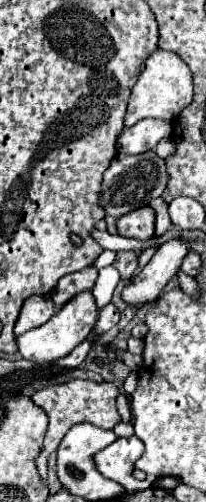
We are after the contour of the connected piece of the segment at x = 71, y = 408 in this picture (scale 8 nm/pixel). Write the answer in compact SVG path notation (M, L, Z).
M71 379L67 383L59 383L59 385L47 385L39 391L35 391L31 395L31 399L45 409L47 417L49 417L49 429L47 429L47 435L45 435L45 441L43 441L43 449L37 457L37 469L39 469L39 475L45 479L47 477L47 457L57 451L61 439L65 437L65 433L77 425L77 423L91 423L91 425L97 425L101 429L113 429L121 417L117 413L117 407L115 407L115 397L119 395L119 389L113 385L113 383L95 383L95 381L83 381L83 379Z

